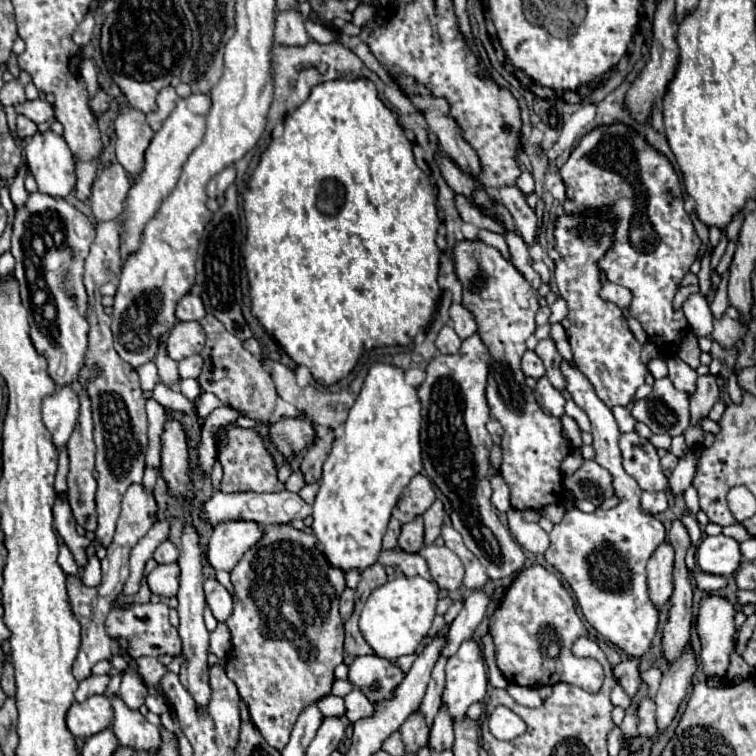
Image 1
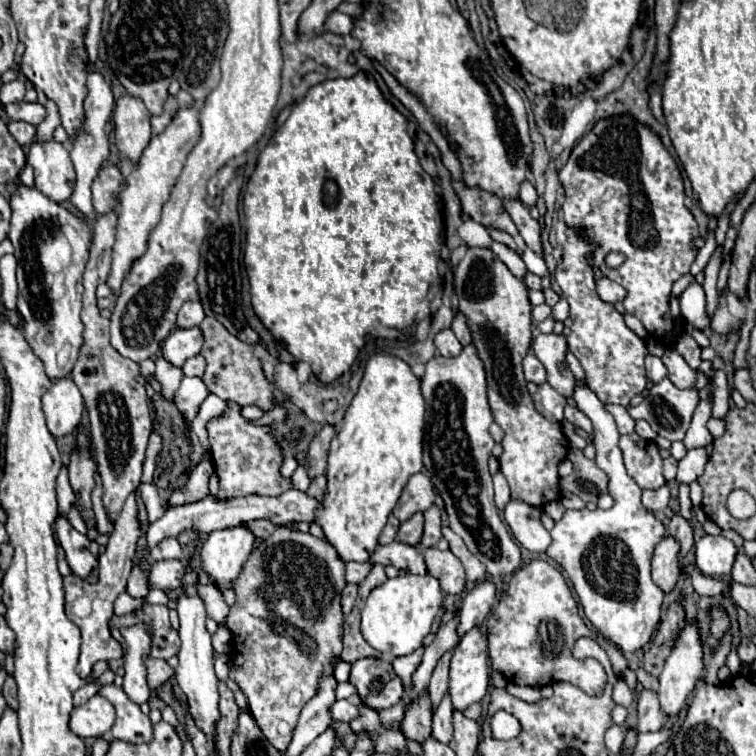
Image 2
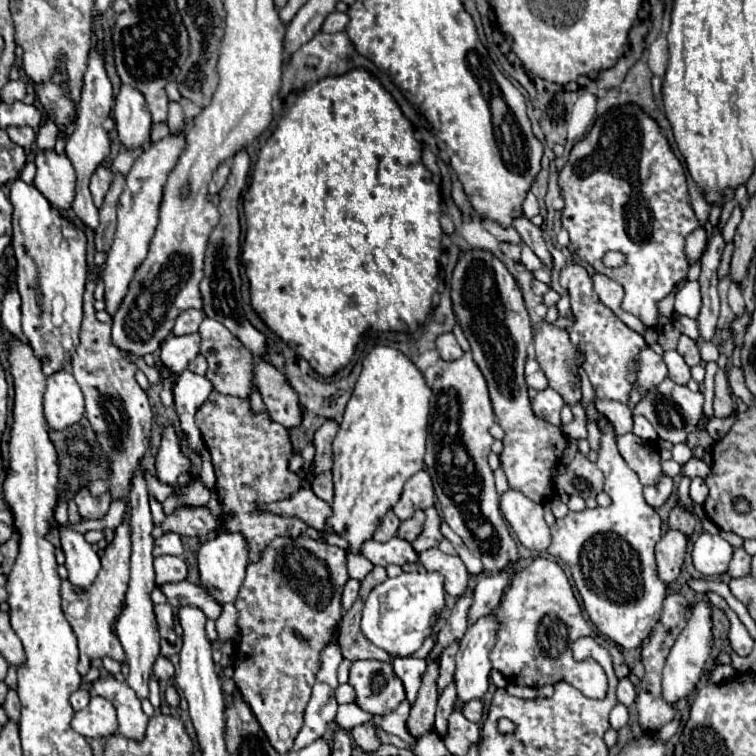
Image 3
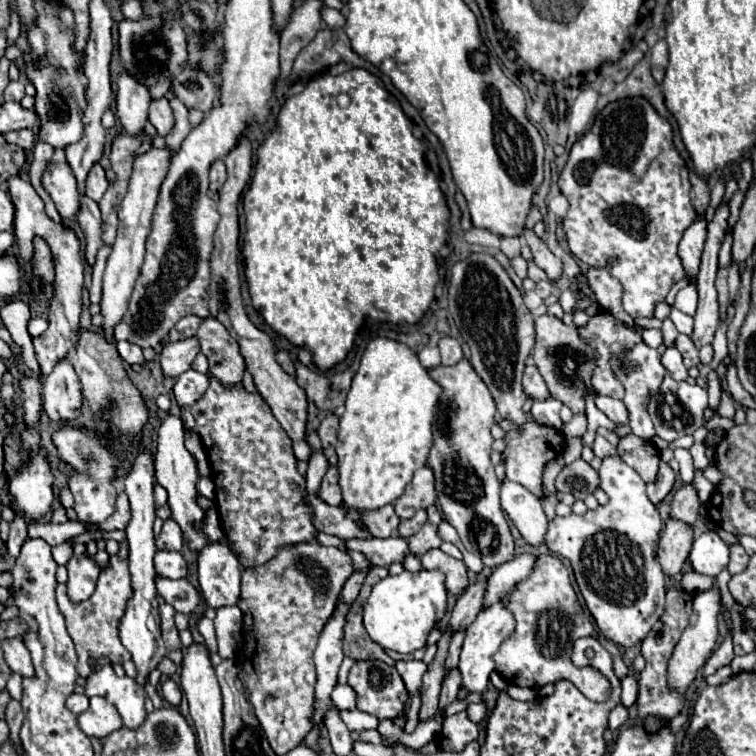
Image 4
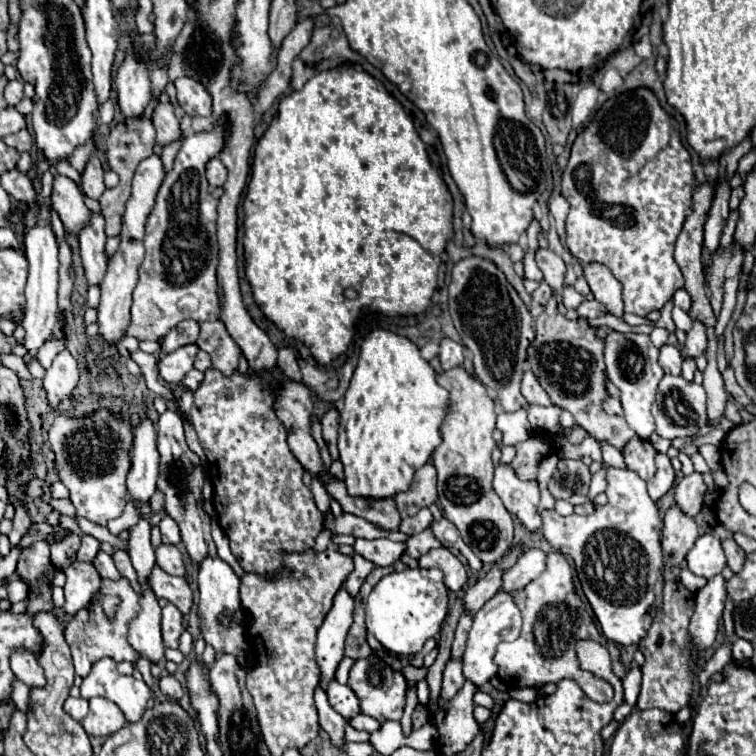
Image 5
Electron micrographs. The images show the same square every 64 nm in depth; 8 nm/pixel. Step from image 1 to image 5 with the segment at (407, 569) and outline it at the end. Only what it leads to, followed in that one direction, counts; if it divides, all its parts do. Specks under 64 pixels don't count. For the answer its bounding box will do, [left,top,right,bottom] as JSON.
[354,538,406,566]

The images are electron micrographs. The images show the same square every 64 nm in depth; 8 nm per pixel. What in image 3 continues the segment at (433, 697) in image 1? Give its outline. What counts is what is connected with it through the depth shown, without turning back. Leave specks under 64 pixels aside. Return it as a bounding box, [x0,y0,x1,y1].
[438,640,458,692]

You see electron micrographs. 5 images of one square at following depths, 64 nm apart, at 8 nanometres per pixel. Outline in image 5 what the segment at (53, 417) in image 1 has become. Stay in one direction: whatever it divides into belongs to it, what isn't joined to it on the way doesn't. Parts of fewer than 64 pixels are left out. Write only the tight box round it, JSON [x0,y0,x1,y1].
[44,350,78,412]

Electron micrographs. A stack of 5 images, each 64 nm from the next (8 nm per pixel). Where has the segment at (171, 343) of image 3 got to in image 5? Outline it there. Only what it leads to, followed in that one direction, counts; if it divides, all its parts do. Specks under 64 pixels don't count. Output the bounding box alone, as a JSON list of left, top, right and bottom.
[160,344,196,384]

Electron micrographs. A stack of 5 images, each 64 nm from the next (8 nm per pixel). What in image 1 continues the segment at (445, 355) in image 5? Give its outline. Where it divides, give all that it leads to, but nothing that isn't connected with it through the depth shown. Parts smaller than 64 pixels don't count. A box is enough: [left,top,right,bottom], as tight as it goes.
[436,326,460,354]

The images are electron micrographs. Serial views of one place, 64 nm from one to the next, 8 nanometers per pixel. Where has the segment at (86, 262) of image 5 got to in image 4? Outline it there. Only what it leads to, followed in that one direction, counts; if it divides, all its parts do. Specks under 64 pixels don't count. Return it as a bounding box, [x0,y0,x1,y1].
[78,194,104,266]

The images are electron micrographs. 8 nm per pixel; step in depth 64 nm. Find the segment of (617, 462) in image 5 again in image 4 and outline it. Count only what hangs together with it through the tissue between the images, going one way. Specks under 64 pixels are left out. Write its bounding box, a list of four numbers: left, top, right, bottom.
[594,436,618,458]

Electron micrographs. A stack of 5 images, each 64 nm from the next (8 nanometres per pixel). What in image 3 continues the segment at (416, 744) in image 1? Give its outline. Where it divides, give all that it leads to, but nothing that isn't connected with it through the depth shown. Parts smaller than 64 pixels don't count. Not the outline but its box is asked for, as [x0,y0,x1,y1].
[408,658,440,738]

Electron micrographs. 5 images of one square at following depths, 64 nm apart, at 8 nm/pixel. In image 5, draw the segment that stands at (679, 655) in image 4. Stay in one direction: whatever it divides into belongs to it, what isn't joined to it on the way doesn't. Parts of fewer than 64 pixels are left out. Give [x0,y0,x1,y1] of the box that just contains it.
[690,574,726,650]

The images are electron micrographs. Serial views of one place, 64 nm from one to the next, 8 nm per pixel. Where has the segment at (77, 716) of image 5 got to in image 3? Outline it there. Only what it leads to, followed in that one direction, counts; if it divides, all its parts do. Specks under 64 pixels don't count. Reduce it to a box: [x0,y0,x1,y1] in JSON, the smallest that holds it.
[70,690,90,712]

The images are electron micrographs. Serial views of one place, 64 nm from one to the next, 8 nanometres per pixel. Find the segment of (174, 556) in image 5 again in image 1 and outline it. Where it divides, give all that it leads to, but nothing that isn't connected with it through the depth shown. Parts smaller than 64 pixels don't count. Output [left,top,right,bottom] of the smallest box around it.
[150,562,180,598]

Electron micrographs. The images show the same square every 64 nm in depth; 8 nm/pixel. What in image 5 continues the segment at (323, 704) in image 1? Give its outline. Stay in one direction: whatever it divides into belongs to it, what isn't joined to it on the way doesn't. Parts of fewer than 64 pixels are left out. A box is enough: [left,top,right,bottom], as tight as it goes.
[350,714,380,732]

